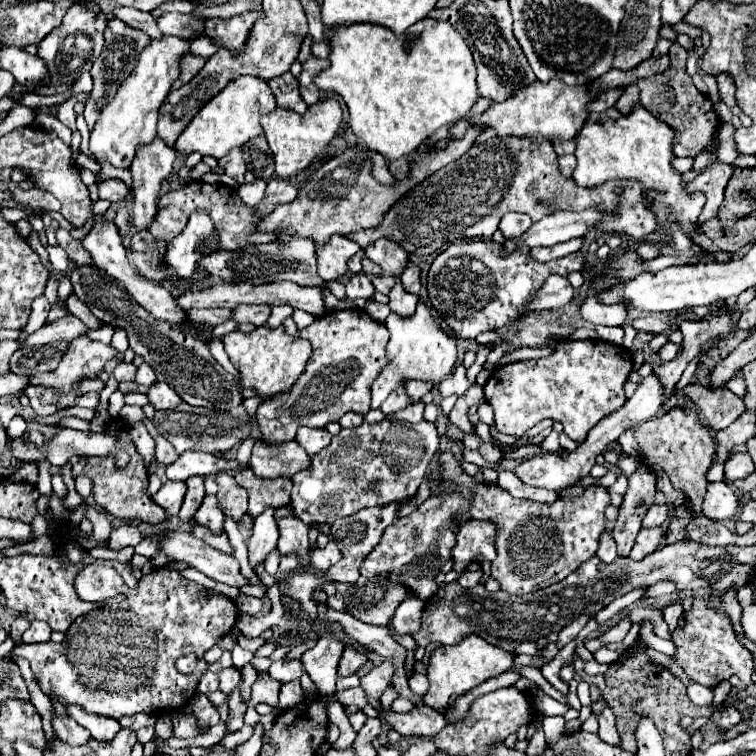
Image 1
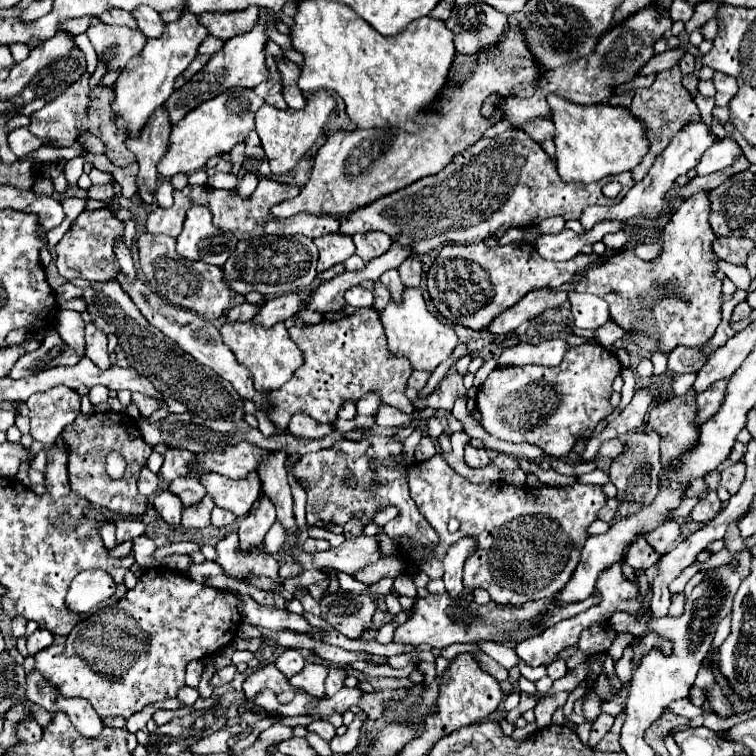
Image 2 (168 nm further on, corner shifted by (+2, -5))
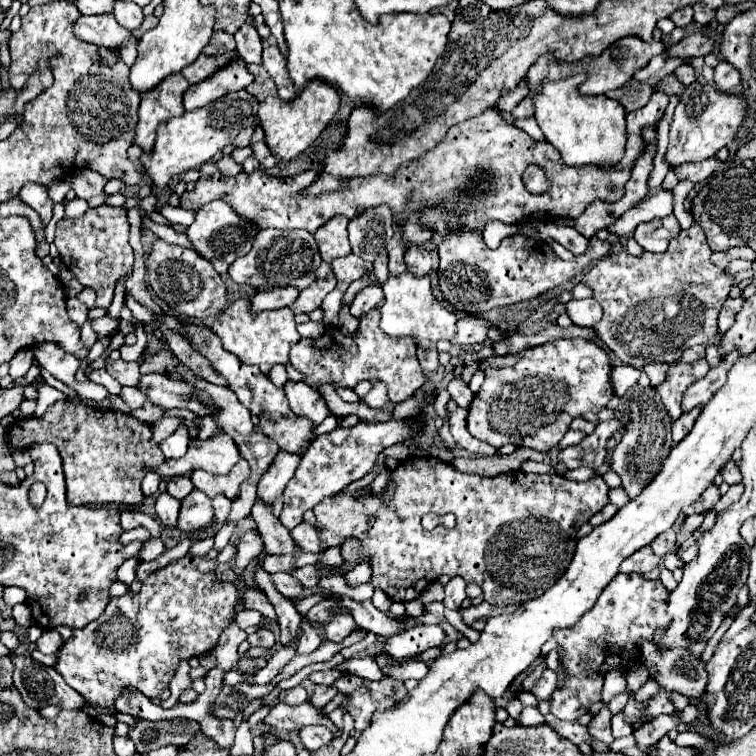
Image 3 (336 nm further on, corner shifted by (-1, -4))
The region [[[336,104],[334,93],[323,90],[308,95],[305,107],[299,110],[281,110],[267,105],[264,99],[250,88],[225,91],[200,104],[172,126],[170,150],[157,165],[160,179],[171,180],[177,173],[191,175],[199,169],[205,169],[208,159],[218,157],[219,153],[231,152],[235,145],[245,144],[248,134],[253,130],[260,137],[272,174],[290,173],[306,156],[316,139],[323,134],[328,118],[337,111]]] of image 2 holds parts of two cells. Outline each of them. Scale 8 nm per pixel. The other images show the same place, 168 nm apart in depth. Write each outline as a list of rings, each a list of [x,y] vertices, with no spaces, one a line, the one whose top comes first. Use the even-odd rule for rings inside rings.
[[[235,88],[209,99],[190,111],[183,120],[172,126],[170,150],[157,165],[160,179],[171,180],[177,173],[191,175],[199,169],[205,169],[211,157],[231,152],[234,146],[240,143],[245,144],[248,134],[255,130],[256,111],[264,104],[264,99],[256,95],[253,89]]]
[[[320,90],[308,95],[305,107],[299,110],[291,108],[281,110],[264,104],[256,111],[255,131],[260,137],[262,148],[270,162],[272,174],[284,175],[293,171],[314,145],[316,139],[323,134],[328,118],[337,111],[336,104],[334,93]]]

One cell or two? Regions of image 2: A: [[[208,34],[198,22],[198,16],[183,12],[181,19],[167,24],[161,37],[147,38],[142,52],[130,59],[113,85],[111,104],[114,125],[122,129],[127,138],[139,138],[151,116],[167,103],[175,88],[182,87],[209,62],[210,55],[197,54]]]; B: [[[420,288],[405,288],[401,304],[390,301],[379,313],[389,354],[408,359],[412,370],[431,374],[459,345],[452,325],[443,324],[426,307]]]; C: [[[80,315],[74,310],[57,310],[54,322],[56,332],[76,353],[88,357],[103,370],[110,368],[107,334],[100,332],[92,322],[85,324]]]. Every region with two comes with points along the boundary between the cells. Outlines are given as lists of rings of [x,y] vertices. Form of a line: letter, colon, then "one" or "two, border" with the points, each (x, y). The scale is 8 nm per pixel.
A: two, border (197, 54), (175, 79), (175, 87)
B: one
C: two, border (85, 324), (83, 326), (84, 354)

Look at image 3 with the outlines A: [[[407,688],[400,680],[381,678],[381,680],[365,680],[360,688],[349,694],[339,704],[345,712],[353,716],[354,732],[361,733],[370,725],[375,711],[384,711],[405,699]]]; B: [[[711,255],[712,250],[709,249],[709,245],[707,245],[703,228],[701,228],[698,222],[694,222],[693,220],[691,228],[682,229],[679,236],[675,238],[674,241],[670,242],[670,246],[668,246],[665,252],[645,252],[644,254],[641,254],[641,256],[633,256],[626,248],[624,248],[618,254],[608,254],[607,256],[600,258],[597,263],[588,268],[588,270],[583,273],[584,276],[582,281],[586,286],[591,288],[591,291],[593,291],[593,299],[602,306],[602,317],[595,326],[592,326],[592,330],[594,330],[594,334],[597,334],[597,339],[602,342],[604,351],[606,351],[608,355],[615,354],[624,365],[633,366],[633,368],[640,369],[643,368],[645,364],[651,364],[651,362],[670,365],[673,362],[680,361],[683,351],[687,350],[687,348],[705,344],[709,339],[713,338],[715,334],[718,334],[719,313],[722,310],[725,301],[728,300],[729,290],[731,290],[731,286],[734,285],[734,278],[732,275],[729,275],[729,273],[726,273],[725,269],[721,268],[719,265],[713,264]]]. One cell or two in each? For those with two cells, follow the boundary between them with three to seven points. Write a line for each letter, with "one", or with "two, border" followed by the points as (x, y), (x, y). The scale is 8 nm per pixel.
A: one
B: one

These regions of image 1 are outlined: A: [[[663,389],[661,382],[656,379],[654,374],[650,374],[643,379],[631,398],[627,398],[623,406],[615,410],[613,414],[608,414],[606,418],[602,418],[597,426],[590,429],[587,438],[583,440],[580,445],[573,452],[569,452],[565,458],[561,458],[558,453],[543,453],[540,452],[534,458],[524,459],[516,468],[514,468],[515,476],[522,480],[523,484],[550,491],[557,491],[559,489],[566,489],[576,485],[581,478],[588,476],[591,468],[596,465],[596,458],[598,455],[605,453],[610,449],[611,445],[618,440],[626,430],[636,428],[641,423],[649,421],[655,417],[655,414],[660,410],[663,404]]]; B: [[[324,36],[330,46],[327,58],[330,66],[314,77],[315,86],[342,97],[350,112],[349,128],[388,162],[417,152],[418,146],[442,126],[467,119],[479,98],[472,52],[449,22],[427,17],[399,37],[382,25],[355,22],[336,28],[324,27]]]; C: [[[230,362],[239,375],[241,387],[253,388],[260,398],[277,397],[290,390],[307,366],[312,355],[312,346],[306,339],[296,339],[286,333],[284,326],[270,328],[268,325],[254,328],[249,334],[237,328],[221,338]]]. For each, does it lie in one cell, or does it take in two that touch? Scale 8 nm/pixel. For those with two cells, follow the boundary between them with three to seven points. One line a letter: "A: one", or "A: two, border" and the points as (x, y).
A: one
B: one
C: one

